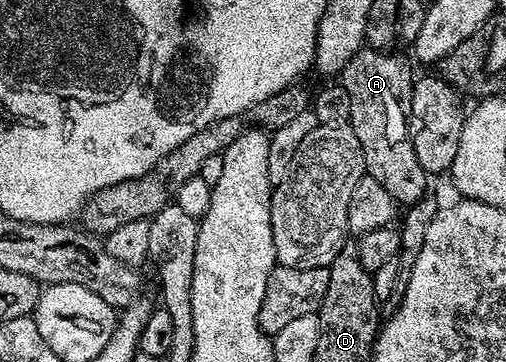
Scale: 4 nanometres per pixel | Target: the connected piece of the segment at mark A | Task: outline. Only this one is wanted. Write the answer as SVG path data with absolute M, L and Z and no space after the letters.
M364 46L344 67L341 83L349 90L349 127L357 134L357 142L361 142L361 150L367 167L366 175L372 176L395 200L396 205L410 206L428 195L427 180L429 174L417 162L417 154L413 154L413 142L409 127L409 109L411 106L411 85L413 75L411 68L402 60L402 55L394 52L380 52L378 48Z

